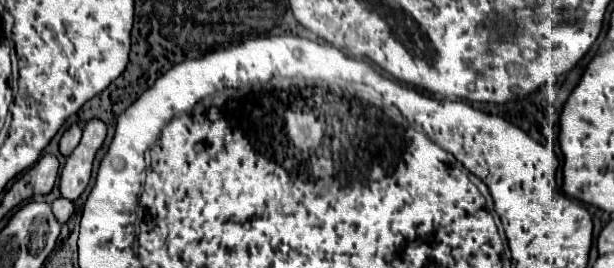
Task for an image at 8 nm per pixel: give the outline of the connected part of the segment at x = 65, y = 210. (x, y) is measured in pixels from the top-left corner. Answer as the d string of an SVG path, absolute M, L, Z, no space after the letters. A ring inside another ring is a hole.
M59 196L51 206L53 206L53 214L57 216L57 220L59 220L61 224L65 224L65 222L69 220L69 216L73 214L73 210L75 210L73 202L71 202L69 198L63 198L63 196Z

